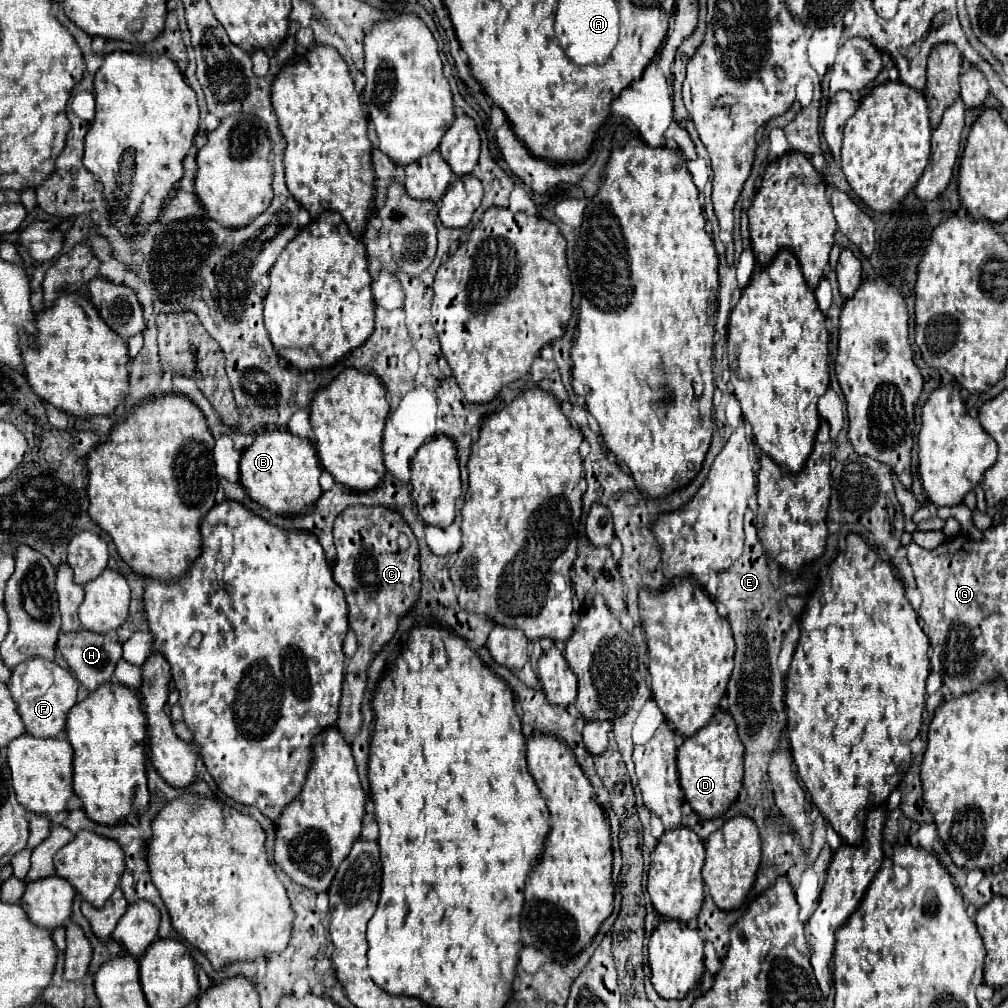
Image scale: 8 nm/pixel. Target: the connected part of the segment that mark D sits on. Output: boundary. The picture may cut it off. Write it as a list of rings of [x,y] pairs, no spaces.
[[[717,709],[715,715],[711,717],[711,721],[703,729],[699,729],[691,737],[683,737],[683,745],[677,749],[677,767],[679,767],[681,789],[685,793],[687,803],[693,807],[693,811],[703,819],[721,815],[739,795],[741,779],[743,779],[743,743],[737,735],[737,725],[735,725],[733,715],[729,711]]]

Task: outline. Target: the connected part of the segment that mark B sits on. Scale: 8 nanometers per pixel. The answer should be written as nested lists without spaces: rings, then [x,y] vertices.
[[[289,429],[255,433],[253,443],[241,453],[239,461],[241,487],[255,503],[279,515],[303,511],[305,507],[313,505],[321,495],[319,475],[321,475],[321,465],[315,445],[309,439],[293,435]]]

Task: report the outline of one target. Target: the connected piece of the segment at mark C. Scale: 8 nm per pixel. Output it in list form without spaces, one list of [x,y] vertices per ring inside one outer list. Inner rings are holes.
[[[351,505],[343,509],[339,519],[335,519],[333,535],[337,547],[333,577],[345,591],[349,605],[349,627],[357,637],[357,651],[349,659],[345,671],[345,685],[337,723],[347,743],[351,743],[361,729],[359,709],[365,691],[367,665],[373,655],[381,651],[385,643],[389,643],[389,639],[397,631],[399,619],[415,605],[419,597],[419,547],[411,527],[407,527],[407,521],[403,521],[399,511],[379,505]]]

